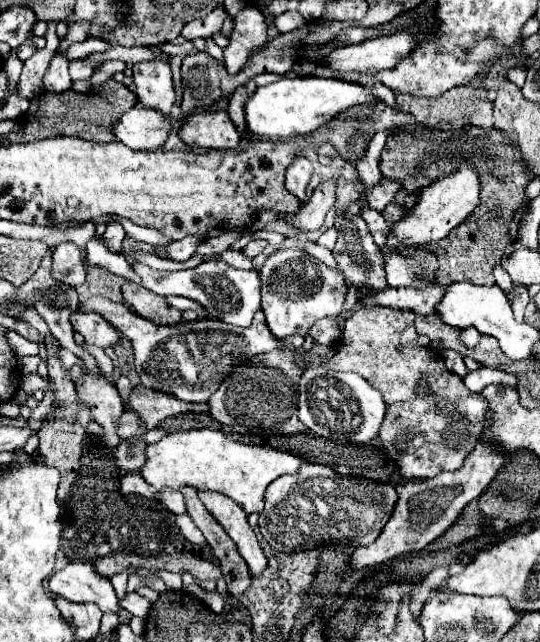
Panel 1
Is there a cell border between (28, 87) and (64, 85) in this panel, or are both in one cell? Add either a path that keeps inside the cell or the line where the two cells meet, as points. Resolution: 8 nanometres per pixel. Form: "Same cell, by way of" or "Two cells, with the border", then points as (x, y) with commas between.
Two cells, with the border (45, 90), (43, 84), (45, 72), (48, 70), (50, 61), (52, 61), (52, 59), (55, 57), (55, 54), (58, 53)

